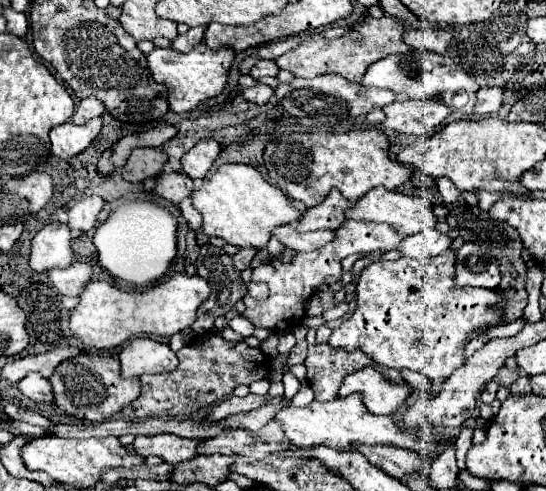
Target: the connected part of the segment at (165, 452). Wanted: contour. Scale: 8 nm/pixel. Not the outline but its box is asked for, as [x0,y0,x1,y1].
[133,434,201,462]

